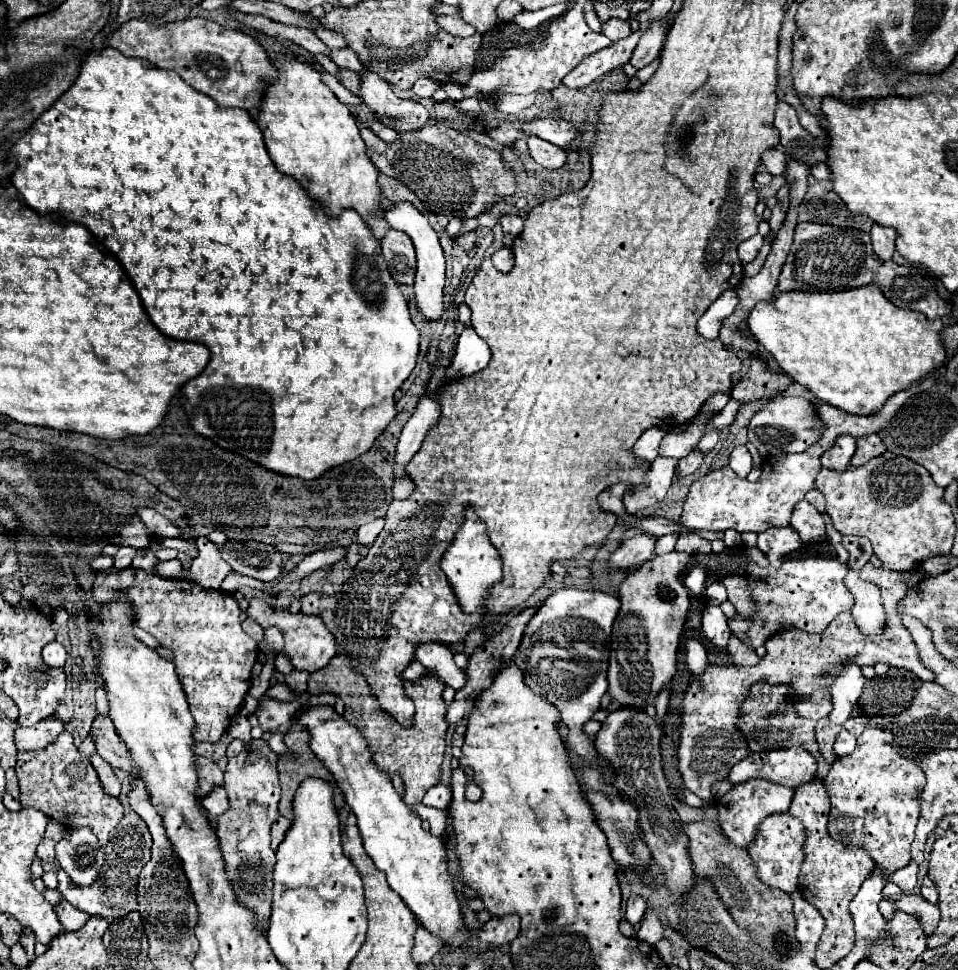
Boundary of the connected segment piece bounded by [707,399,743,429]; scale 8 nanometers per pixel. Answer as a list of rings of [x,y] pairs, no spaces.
[[[729,399],[729,403],[725,405],[725,409],[719,411],[719,413],[713,417],[713,421],[709,423],[707,429],[725,429],[725,427],[729,427],[729,425],[735,421],[735,415],[737,415],[737,411],[739,411],[741,407],[743,407],[743,403],[739,403],[739,401],[735,401],[735,399]]]

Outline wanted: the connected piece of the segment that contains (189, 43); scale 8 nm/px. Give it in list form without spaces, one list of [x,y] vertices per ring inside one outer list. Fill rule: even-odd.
[[[141,19],[123,23],[117,31],[107,35],[107,45],[119,49],[129,57],[149,59],[161,69],[173,69],[193,89],[209,95],[217,105],[257,109],[263,91],[263,79],[275,75],[265,49],[249,35],[225,29],[209,19],[183,19],[167,25],[151,25]]]

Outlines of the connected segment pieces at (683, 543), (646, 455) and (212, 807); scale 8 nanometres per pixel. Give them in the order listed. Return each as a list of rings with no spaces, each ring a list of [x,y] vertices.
[[[687,533],[687,535],[679,535],[677,539],[677,551],[685,551],[689,555],[693,553],[711,553],[711,543],[707,539],[701,539],[693,533]]]
[[[647,429],[641,437],[639,437],[639,441],[635,443],[635,455],[639,455],[639,457],[643,457],[643,459],[655,459],[657,457],[657,449],[659,449],[659,443],[661,443],[661,439],[665,437],[665,431],[663,429]]]
[[[221,785],[213,787],[209,791],[209,795],[203,797],[203,807],[209,811],[211,817],[219,817],[221,813],[225,813],[229,807],[229,797],[227,797],[225,787],[221,787]]]

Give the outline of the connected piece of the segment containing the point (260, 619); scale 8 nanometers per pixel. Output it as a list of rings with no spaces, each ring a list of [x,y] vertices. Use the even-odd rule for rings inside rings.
[[[251,601],[249,603],[249,615],[263,627],[279,627],[283,637],[285,637],[285,653],[289,655],[291,663],[295,669],[299,671],[317,671],[321,667],[325,667],[335,655],[337,655],[337,643],[335,643],[335,637],[333,633],[325,627],[325,623],[313,615],[303,615],[303,613],[297,613],[297,615],[291,615],[289,611],[279,611],[279,609],[273,609],[271,605],[263,603],[263,601]]]

